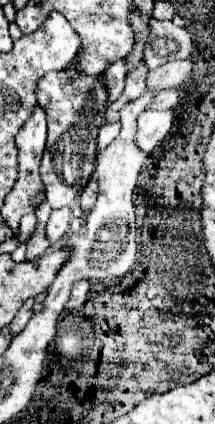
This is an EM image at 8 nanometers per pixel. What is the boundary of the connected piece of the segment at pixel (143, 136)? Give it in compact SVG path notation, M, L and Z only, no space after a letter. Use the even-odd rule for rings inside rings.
M147 109L145 113L141 113L141 119L137 121L137 145L143 151L151 153L153 147L169 135L173 119L175 119L173 109L163 109L163 111Z

